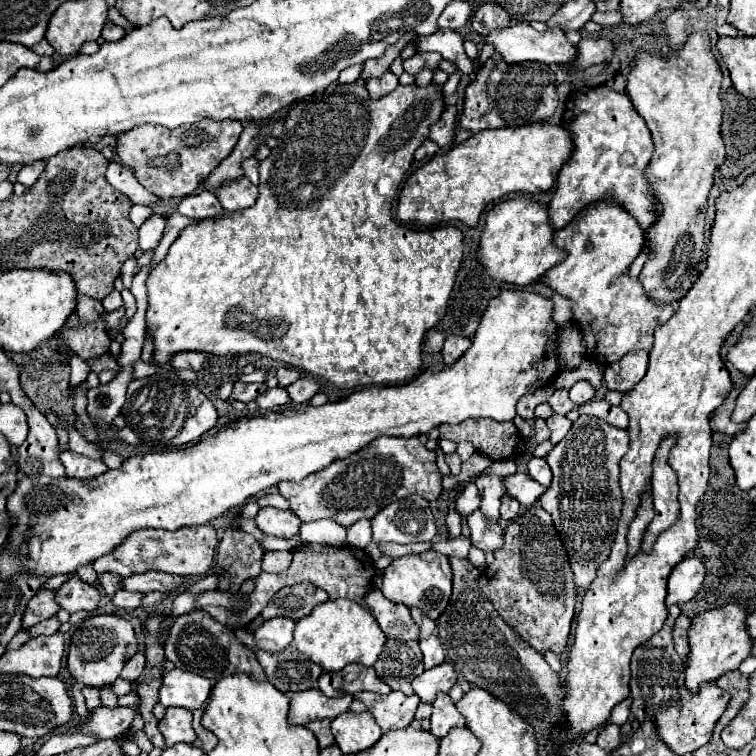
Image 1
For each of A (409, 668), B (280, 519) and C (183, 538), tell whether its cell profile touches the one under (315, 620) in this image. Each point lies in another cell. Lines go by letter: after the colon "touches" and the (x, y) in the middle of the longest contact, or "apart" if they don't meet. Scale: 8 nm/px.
A: touches (379, 652)
B: apart
C: apart

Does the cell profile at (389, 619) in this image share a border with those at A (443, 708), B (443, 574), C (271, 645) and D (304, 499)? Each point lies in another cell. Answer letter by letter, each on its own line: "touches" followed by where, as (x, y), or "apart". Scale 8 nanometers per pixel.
A: apart
B: touches (393, 601)
C: apart
D: apart

